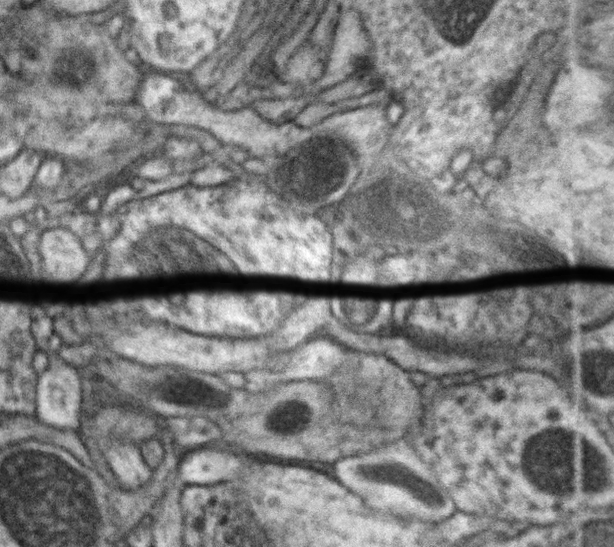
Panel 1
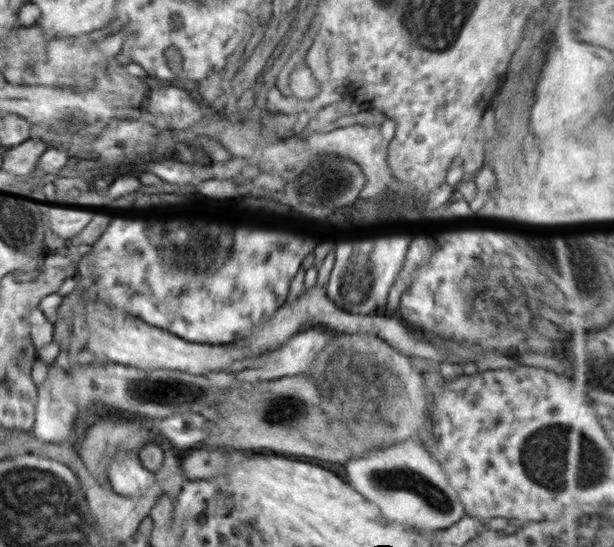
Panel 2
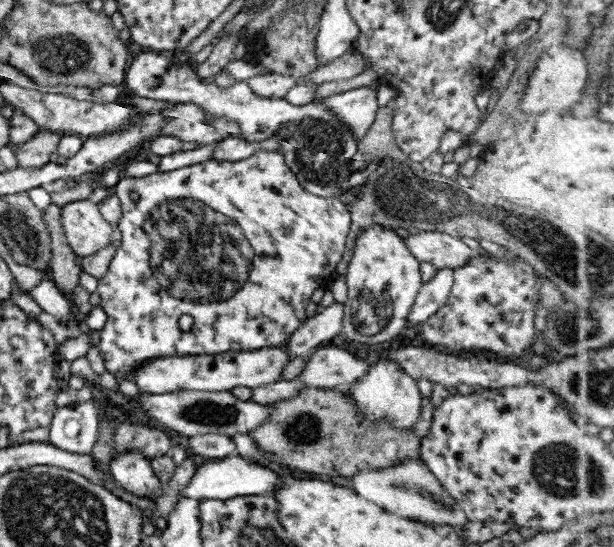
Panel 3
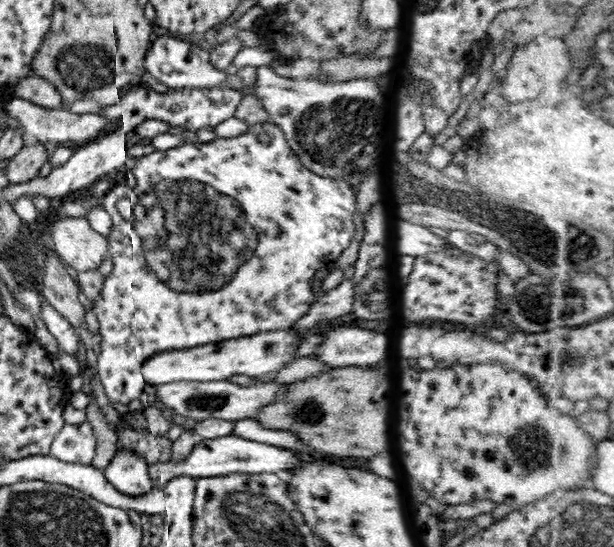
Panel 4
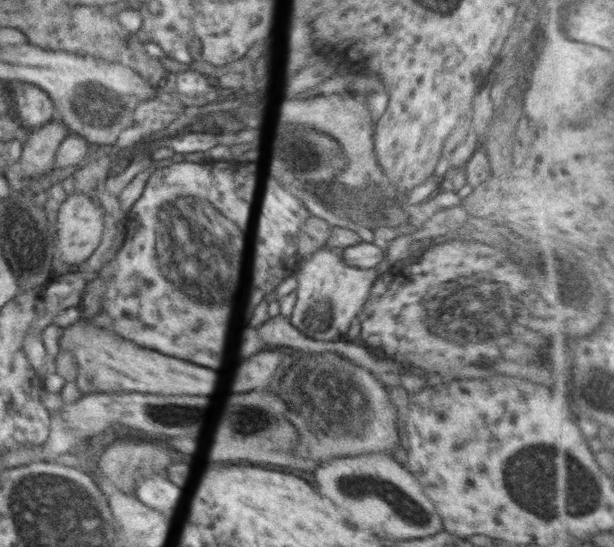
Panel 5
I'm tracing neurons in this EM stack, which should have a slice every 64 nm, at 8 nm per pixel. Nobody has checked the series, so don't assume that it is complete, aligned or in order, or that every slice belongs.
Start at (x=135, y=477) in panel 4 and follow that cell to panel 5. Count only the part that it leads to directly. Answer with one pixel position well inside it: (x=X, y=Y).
(x=158, y=494)

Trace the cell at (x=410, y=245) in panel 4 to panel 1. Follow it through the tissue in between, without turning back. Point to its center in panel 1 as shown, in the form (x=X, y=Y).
(x=403, y=270)

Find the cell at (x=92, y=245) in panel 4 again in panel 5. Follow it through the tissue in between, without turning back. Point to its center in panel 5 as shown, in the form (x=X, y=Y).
(x=79, y=232)

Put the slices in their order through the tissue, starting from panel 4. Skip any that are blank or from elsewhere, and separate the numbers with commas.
4, 3, 1, 2, 5

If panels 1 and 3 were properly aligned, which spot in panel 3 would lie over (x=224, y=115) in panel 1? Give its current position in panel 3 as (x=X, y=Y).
(x=217, y=91)

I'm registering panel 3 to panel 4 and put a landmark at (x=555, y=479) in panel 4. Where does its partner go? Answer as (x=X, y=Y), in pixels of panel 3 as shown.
(x=581, y=500)

